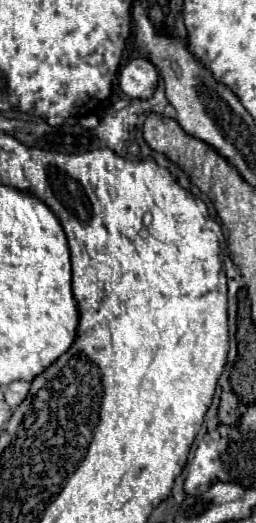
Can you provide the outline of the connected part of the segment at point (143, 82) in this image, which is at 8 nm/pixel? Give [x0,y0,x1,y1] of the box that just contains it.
[120,58,158,98]

